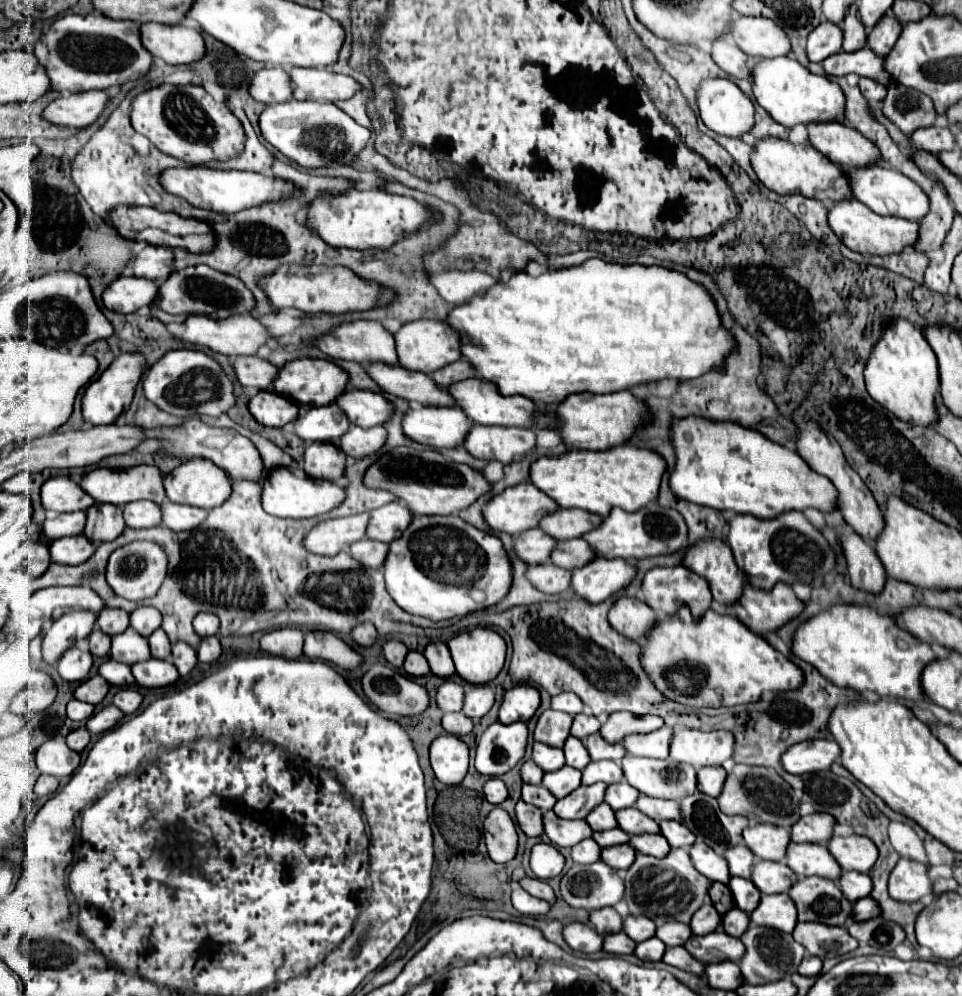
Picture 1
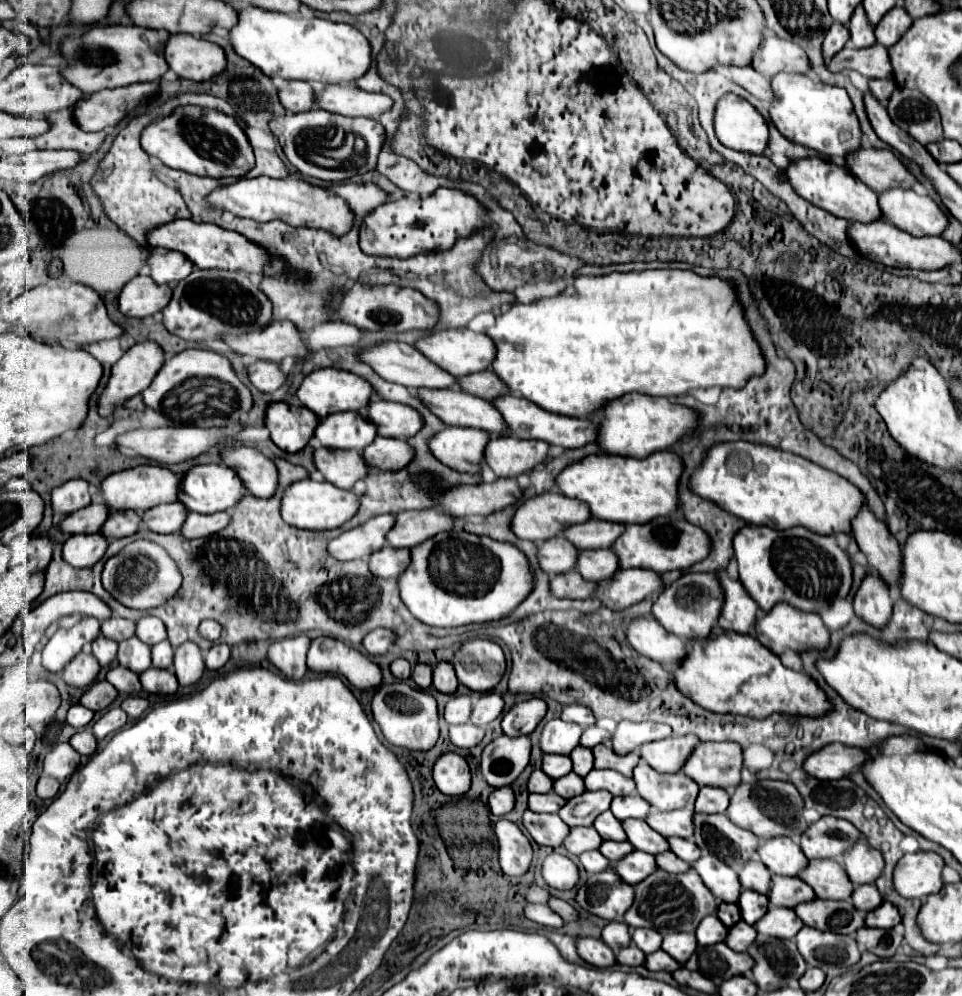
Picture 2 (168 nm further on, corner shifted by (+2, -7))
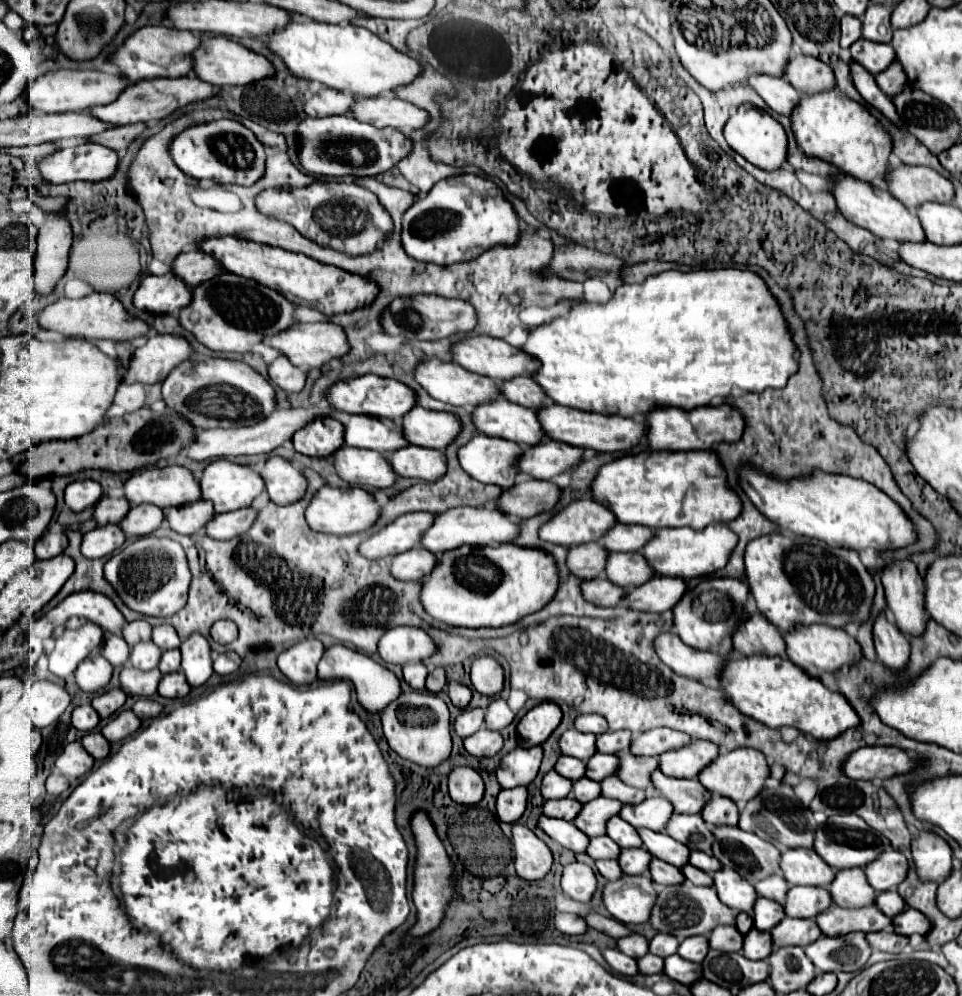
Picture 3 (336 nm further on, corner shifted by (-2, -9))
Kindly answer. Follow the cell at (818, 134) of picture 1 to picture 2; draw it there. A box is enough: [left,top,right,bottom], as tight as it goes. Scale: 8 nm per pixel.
[847,148,915,194]

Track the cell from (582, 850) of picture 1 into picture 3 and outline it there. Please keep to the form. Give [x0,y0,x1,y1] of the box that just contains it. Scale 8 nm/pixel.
[595,860,623,880]

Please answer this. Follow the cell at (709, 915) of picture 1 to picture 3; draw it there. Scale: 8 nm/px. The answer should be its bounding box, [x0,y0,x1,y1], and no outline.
[709,926,743,952]

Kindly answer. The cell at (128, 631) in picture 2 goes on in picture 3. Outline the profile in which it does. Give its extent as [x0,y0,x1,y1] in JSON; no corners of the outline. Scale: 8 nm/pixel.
[121,620,151,646]

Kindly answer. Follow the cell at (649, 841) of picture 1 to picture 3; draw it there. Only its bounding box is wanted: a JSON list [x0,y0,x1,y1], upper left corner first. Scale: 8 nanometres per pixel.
[681,864,713,886]

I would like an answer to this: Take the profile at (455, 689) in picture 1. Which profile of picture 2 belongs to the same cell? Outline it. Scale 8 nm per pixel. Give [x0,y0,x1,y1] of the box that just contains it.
[445,694,471,724]

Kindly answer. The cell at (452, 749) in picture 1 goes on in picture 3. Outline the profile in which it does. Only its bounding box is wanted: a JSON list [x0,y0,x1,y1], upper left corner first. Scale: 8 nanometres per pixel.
[449,766,483,804]

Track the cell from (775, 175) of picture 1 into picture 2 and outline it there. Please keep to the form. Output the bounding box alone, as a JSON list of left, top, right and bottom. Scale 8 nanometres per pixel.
[785,156,881,222]

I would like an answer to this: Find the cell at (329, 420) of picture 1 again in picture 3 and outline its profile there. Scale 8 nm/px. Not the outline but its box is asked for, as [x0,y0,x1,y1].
[345,414,407,454]

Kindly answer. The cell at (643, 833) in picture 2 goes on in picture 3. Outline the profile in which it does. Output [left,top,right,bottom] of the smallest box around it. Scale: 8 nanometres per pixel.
[637,828,689,868]

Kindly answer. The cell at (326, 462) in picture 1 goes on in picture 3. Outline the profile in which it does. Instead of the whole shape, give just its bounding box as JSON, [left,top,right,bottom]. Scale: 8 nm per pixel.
[333,446,395,488]

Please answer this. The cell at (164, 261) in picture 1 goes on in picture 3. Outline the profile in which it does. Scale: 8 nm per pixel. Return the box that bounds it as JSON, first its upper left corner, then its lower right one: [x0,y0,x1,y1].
[171,250,221,286]

